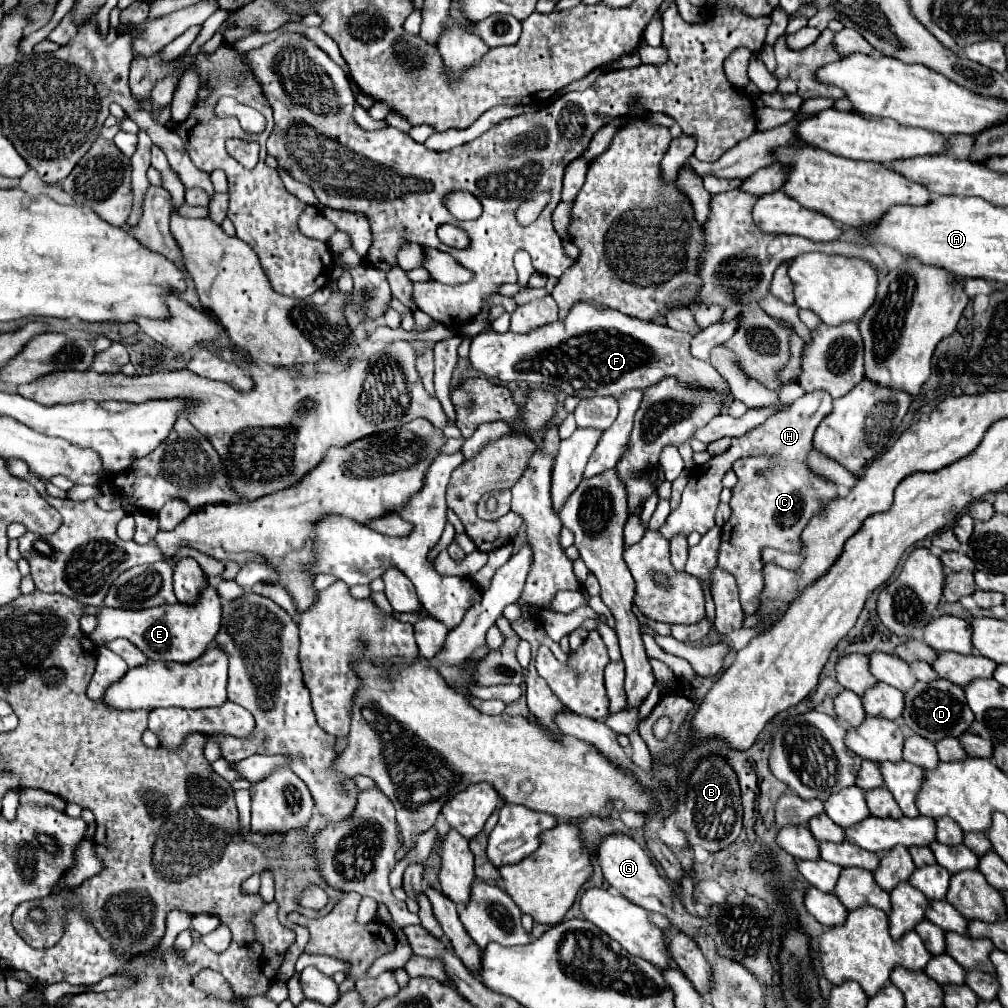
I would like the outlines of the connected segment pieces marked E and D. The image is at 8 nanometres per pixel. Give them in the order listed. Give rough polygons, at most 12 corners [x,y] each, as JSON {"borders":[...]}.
{"borders":[[[220,596],[102,608],[90,638],[126,638],[148,660],[190,662],[220,628]],[[936,678],[906,694],[902,724],[936,742],[974,722],[962,688]]]}

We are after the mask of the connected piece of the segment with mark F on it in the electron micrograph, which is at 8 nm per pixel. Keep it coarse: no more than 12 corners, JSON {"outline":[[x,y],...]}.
{"outline":[[578,304],[474,336],[488,378],[616,396],[676,376],[730,400],[692,334]]}

